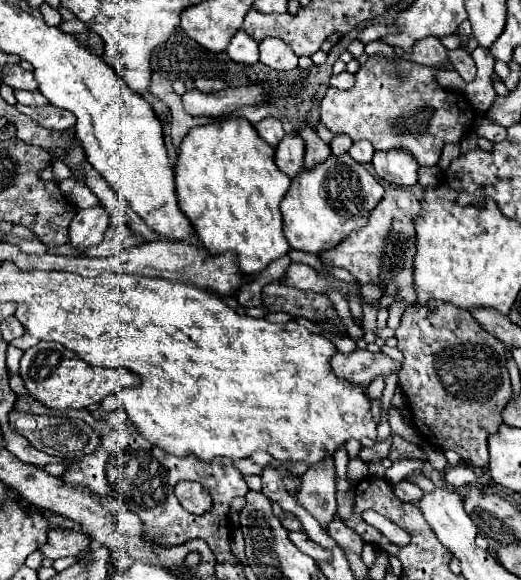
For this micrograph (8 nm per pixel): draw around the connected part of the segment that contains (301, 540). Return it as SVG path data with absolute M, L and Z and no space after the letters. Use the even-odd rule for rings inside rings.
M289 533L289 539L301 549L301 553L307 553L307 555L313 557L317 563L331 559L331 551L329 551L329 549L323 549L321 545L317 545L315 541L311 541L305 533Z

